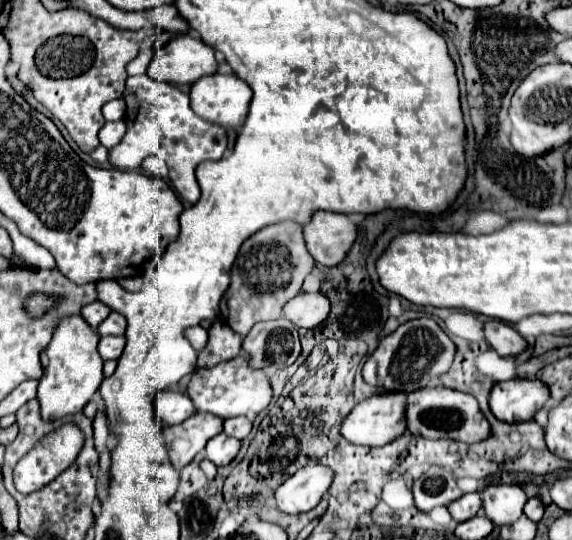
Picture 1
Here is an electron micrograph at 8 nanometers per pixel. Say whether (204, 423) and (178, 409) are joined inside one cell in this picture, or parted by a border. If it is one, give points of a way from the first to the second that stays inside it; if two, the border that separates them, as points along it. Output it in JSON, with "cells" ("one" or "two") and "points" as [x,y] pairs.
{"cells":"two","points":[[162,427],[182,424],[185,420],[187,420],[187,418],[190,418],[196,412]]}

